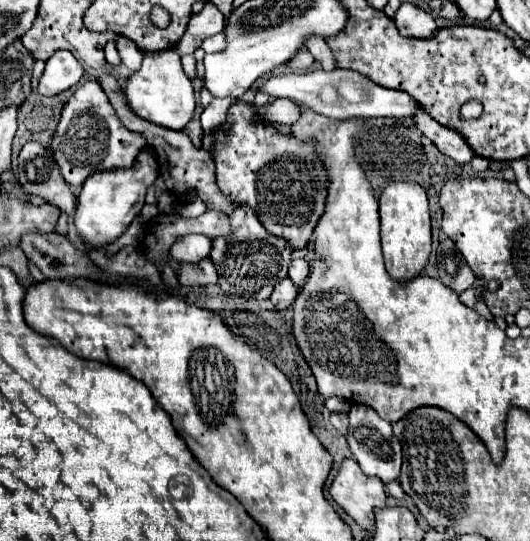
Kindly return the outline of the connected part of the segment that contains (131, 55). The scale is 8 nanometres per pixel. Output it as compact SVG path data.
M117 37L115 39L115 47L119 51L119 57L123 61L125 67L129 67L131 71L137 71L141 69L141 59L143 59L143 53L135 47L133 41L129 41L127 37Z

